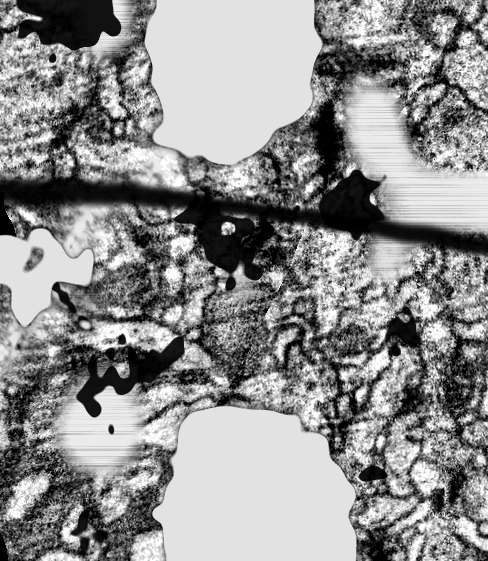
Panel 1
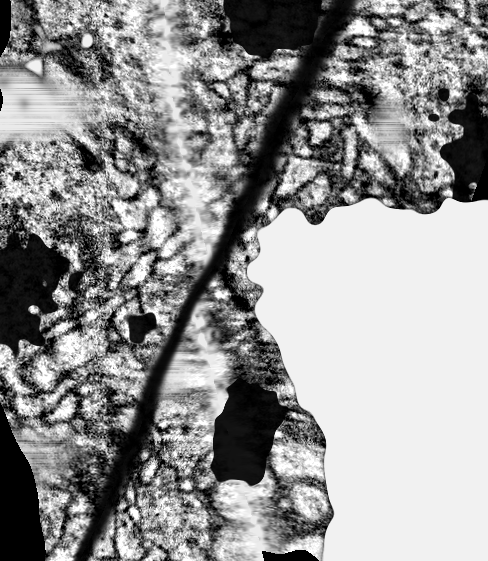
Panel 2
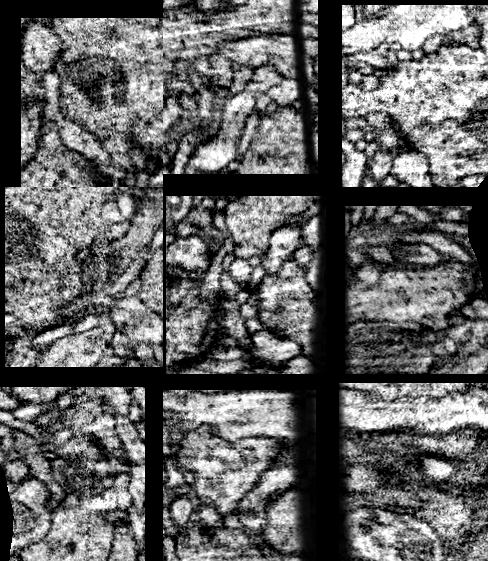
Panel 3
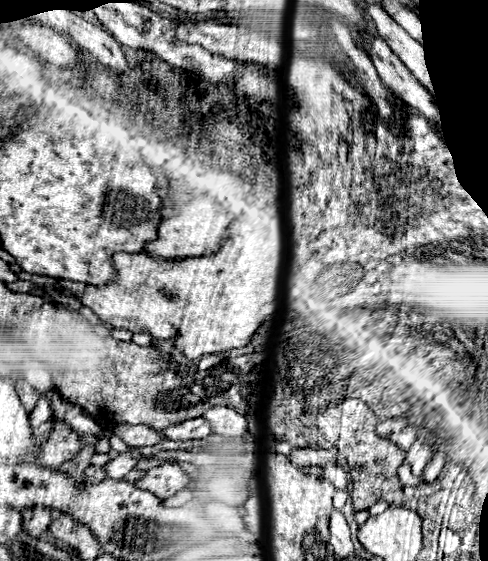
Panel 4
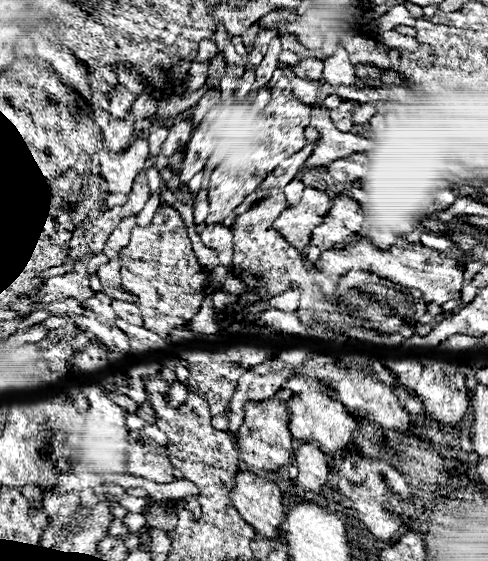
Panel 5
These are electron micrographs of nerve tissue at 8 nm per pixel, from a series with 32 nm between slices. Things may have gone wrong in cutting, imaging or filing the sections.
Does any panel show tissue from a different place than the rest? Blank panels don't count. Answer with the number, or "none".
4

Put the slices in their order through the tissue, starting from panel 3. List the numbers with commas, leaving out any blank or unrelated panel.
3, 2, 5, 1

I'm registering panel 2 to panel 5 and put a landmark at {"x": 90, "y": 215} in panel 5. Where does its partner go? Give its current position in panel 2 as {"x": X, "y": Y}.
{"x": 101, "y": 251}

